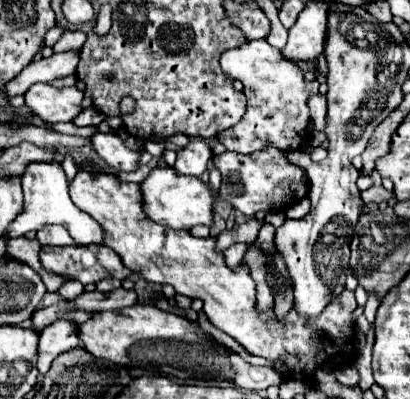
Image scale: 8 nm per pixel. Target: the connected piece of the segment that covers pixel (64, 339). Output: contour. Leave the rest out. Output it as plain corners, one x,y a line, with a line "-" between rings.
58,320
50,326
46,326
40,332
40,344
38,344
38,370
40,374
46,374
52,366
52,362
72,350
78,348
80,340
76,336
76,324
68,320

